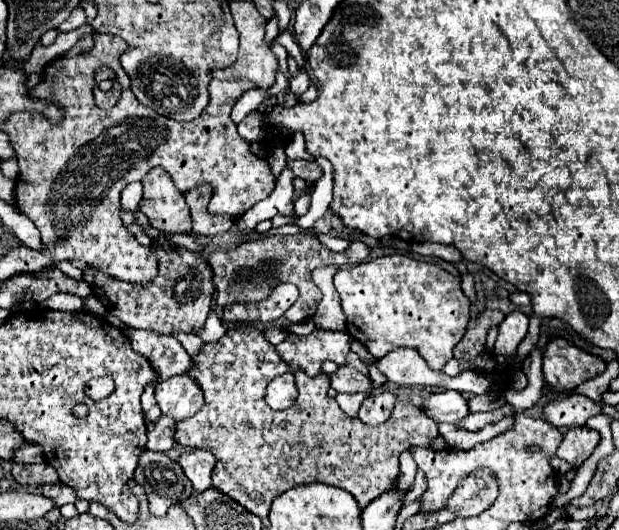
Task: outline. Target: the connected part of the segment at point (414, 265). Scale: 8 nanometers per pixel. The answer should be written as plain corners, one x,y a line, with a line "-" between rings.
393,254
339,270
335,274
335,288
341,296
341,306
347,316
349,336
361,342
375,358
407,346
417,350
429,368
441,372
443,366
453,358
453,348
463,338
469,324
471,302
461,290
461,278
457,274
445,272
437,264
415,260
411,256

